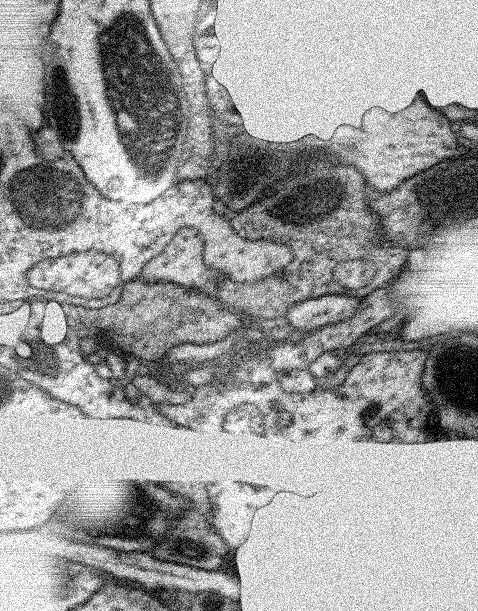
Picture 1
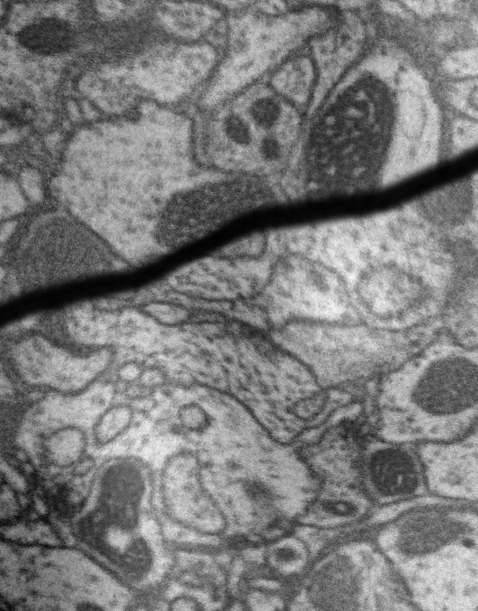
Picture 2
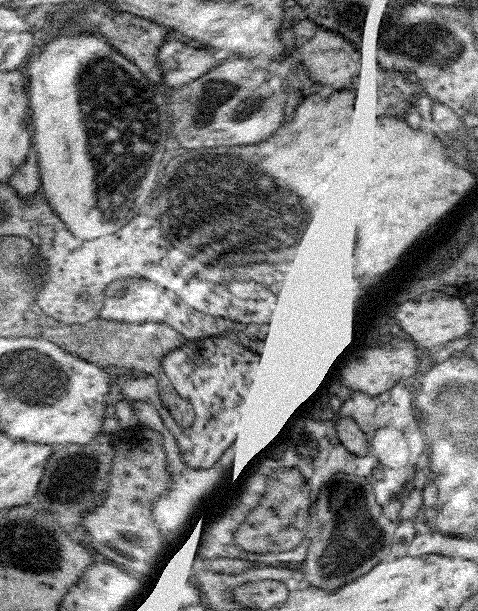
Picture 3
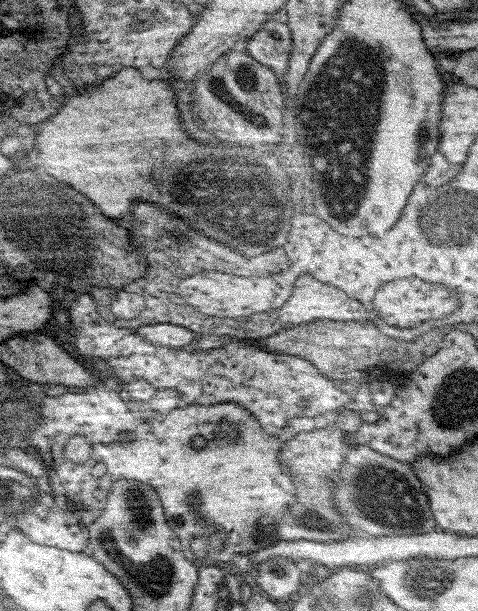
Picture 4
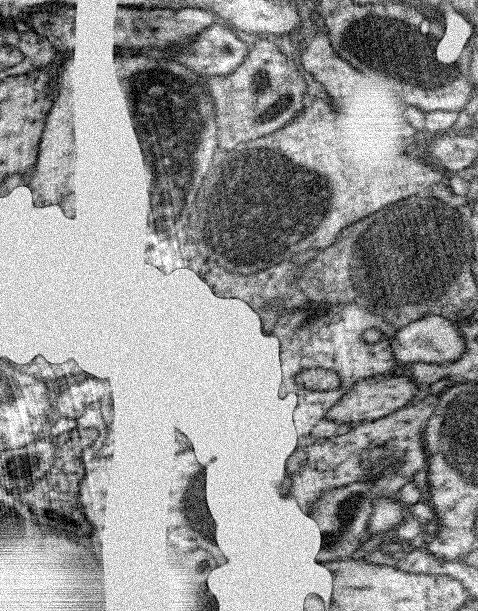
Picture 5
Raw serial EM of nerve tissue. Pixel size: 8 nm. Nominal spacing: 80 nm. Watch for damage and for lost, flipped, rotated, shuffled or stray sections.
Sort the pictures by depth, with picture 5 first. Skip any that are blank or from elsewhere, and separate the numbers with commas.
5, 3, 2, 4, 1

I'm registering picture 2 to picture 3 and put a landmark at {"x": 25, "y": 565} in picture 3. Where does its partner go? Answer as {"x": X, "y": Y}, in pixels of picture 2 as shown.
{"x": 434, "y": 548}

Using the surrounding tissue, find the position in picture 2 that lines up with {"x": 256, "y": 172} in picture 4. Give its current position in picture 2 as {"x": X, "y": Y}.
{"x": 243, "y": 201}

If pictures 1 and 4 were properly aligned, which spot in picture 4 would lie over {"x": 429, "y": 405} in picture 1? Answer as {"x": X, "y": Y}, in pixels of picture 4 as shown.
{"x": 47, "y": 445}

